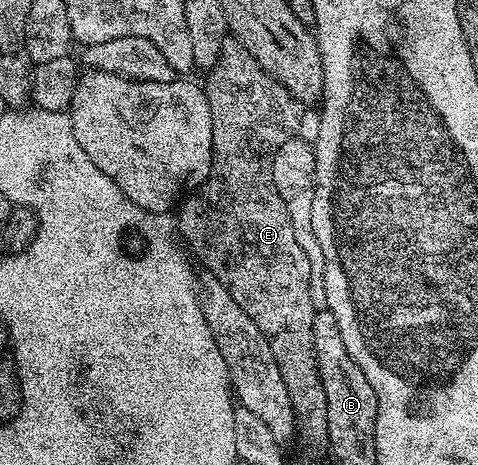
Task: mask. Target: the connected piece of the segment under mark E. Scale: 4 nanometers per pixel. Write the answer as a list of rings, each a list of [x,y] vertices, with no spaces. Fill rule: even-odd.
[[[228,39],[224,42],[224,49],[221,51],[220,58],[212,69],[207,70],[206,77],[208,77],[206,92],[208,106],[210,107],[210,119],[212,120],[212,170],[208,178],[200,184],[199,189],[183,198],[182,204],[179,206],[179,209],[181,208],[180,233],[184,236],[185,243],[196,252],[197,258],[195,257],[195,260],[197,262],[200,260],[204,264],[203,268],[207,272],[213,273],[226,287],[226,291],[230,291],[230,295],[234,295],[234,303],[238,303],[238,307],[242,307],[242,311],[246,311],[246,315],[250,315],[250,319],[254,319],[258,331],[262,331],[262,335],[270,343],[270,351],[274,351],[274,359],[278,363],[278,371],[282,371],[286,391],[290,391],[290,403],[294,407],[299,436],[301,438],[304,436],[308,441],[324,443],[328,440],[326,391],[322,387],[322,379],[318,375],[316,356],[314,355],[312,320],[317,310],[310,299],[310,259],[306,259],[306,251],[302,251],[302,247],[298,247],[298,239],[294,239],[294,223],[288,214],[288,201],[280,194],[278,187],[274,187],[274,179],[272,178],[274,155],[278,155],[278,147],[282,147],[282,143],[286,143],[286,139],[297,136],[301,132],[300,124],[306,109],[286,87],[282,87],[282,83],[278,83],[278,79],[274,79],[267,70],[259,65],[254,59],[254,55],[250,55],[250,51],[246,51],[246,47],[242,47],[239,41],[235,39]]]

